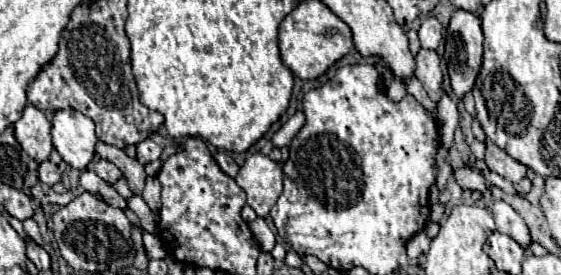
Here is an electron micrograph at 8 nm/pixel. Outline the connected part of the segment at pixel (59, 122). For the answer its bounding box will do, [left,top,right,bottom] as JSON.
[51,108,95,170]

